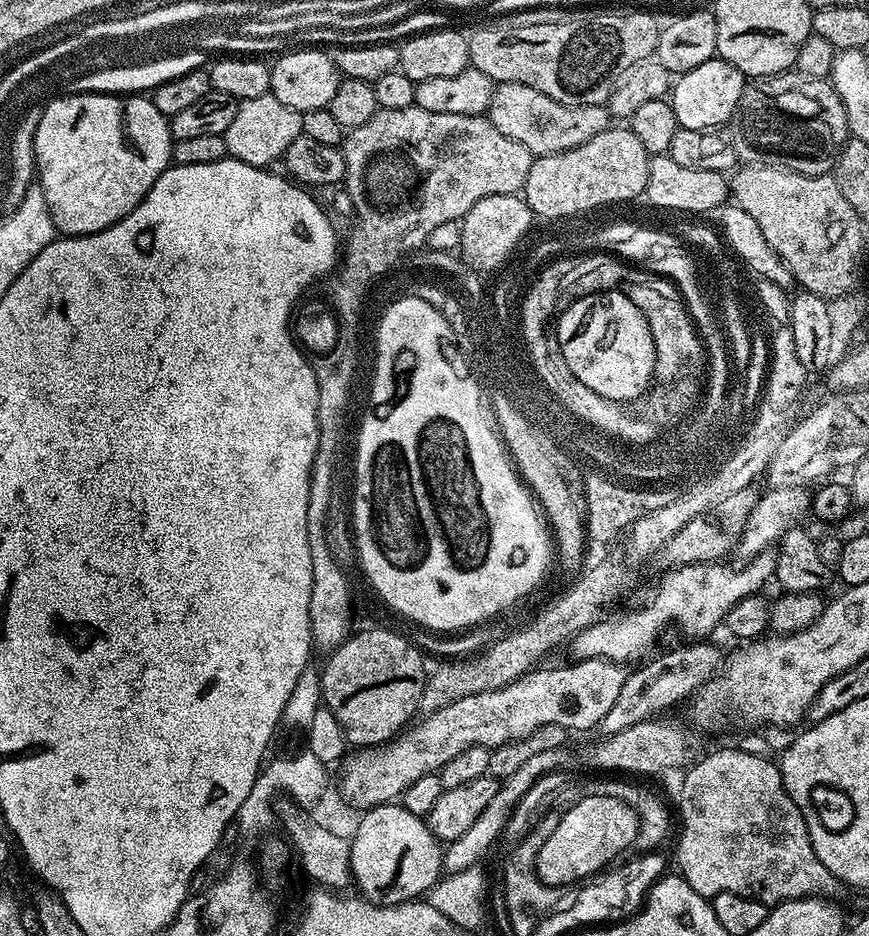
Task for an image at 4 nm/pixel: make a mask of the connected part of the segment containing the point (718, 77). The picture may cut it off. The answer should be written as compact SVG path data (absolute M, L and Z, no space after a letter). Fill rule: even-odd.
M719 58L702 62L702 66L694 66L694 70L677 75L670 88L670 103L676 115L677 125L690 130L727 125L738 106L738 98L742 98L745 83L743 72L737 70L730 62Z

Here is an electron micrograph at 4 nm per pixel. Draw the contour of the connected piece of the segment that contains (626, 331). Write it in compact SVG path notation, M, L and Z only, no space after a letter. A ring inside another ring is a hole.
M623 291L599 292L593 296L578 298L569 308L559 313L554 324L554 339L574 378L604 399L634 401L643 396L652 383L655 348L650 324L638 310L638 306L634 306L634 302L624 296Z

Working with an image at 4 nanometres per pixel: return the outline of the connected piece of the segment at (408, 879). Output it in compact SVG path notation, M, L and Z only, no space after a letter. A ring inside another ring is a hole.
M403 803L369 808L356 833L350 836L349 866L354 887L363 899L381 904L406 904L428 894L442 876L444 851L441 841L421 817L410 814Z

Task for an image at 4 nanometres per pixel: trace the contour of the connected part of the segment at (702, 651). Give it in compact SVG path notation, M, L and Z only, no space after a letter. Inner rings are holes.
M684 642L684 643L688 643L688 644L682 645L681 648L672 648L669 650L669 652L662 653L661 656L657 658L657 660L649 659L647 662L644 662L644 663L649 662L649 664L641 663L639 666L636 666L636 667L641 666L641 668L636 668L633 670L633 672L631 669L631 671L629 671L627 675L625 675L624 681L622 682L622 690L621 692L618 693L618 699L614 701L614 706L610 706L609 712L606 713L604 717L602 717L602 722L598 722L595 726L595 731L597 733L600 732L599 735L601 737L609 736L610 734L618 734L618 730L626 730L628 727L634 726L634 722L642 722L643 720L651 720L653 718L659 717L661 714L667 713L664 711L666 711L667 708L671 706L671 704L676 704L679 702L679 700L684 700L687 698L687 696L694 695L695 692L697 695L697 693L699 693L701 689L703 689L704 685L707 684L708 681L711 680L713 676L717 675L717 673L721 671L722 656L720 660L719 650L716 649L714 645L708 644L712 642Z

